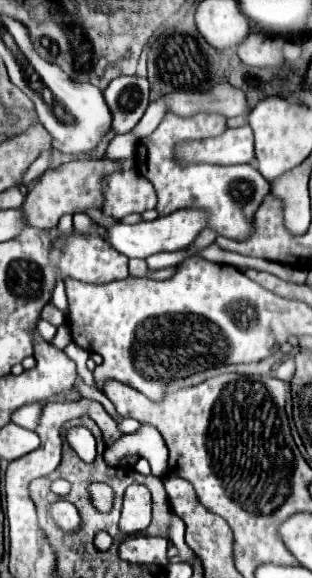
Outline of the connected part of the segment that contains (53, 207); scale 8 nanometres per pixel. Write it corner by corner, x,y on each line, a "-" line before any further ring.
78,160
78,162
68,162
62,164
56,170
46,170
40,180
36,182
34,190
28,192
26,202
22,206
28,224
40,226
40,228
54,228
60,220
62,214
76,214
76,212
86,212
90,206
100,208
102,204
102,178
116,172
118,166
116,162
110,160

